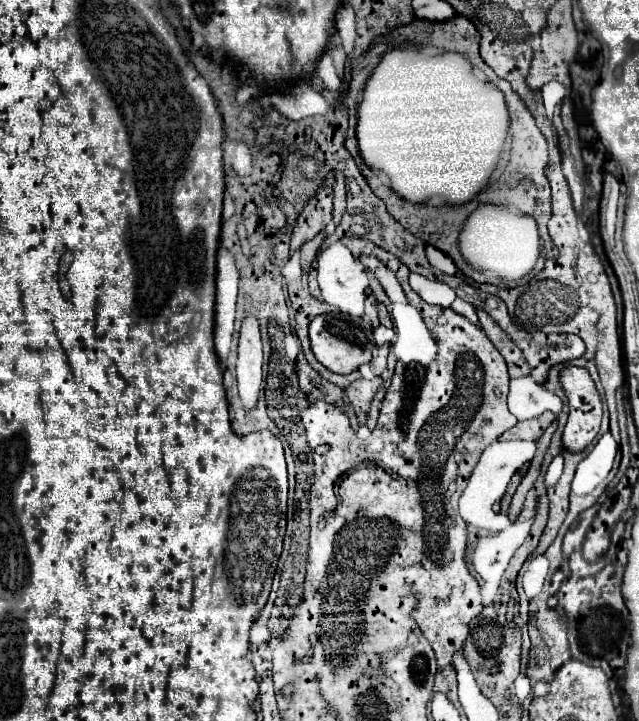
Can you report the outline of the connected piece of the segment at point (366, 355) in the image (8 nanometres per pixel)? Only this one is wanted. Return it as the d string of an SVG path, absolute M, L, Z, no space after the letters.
M340 311L326 313L310 323L310 345L316 359L332 373L348 375L358 369L362 363L370 363L372 351L376 347L372 337L372 325L366 323L362 317L350 317Z

